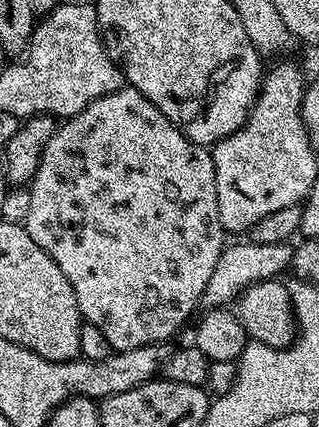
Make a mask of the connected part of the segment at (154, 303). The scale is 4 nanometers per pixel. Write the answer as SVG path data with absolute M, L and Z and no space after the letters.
M121 87L113 94L97 98L97 102L93 102L76 116L66 117L45 146L39 169L29 183L29 190L31 197L27 200L27 220L25 219L29 238L33 238L33 242L37 242L37 246L41 246L41 250L45 250L45 254L49 254L53 262L57 262L61 274L69 278L69 286L73 286L79 313L86 323L97 326L97 330L105 334L112 350L116 352L137 350L137 346L170 341L172 339L170 336L191 315L192 317L196 315L195 307L197 309L200 307L205 286L209 286L209 277L213 274L213 266L217 266L217 258L221 258L225 247L225 233L217 210L217 182L213 170L213 158L204 145L193 143L136 88Z

